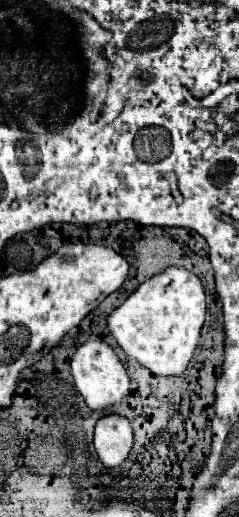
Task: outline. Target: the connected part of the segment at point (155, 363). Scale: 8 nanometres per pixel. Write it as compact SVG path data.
M170 266L142 282L110 318L108 328L120 348L142 366L160 376L182 374L194 354L200 328L206 316L206 296L200 278L186 270Z

